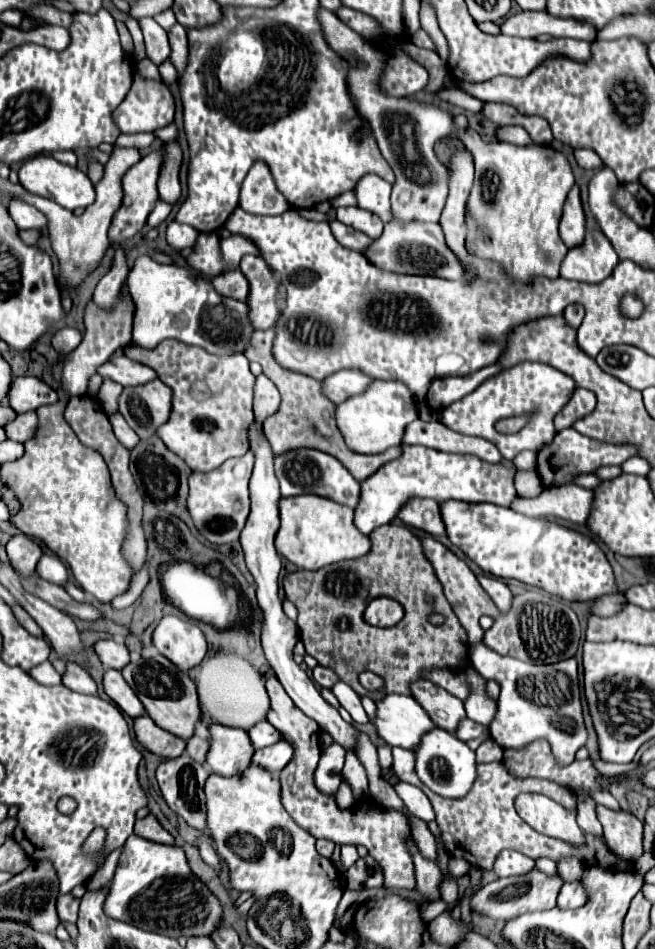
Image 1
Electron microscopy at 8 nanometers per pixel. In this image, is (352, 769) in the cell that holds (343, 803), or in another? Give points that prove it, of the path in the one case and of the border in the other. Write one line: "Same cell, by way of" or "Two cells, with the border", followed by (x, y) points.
Two cells, with the border (342, 778), (345, 779), (353, 789), (356, 802)

